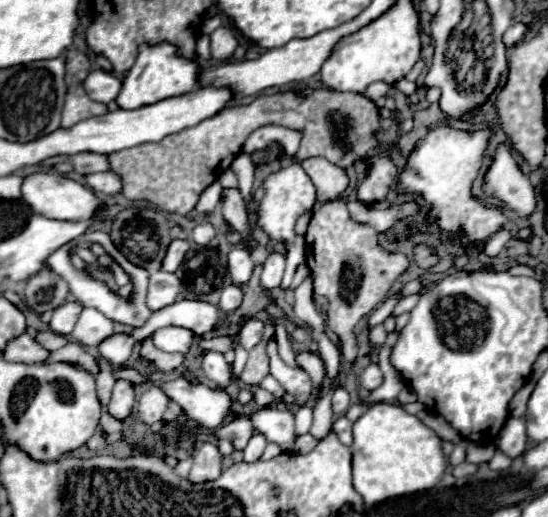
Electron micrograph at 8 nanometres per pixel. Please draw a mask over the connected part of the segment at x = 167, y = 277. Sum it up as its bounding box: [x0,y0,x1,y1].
[147,271,181,311]

